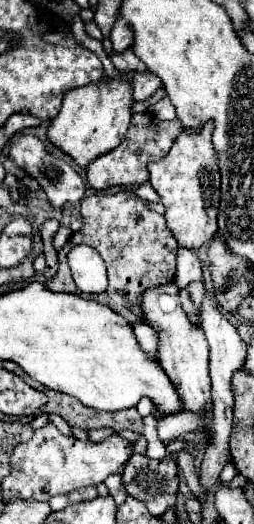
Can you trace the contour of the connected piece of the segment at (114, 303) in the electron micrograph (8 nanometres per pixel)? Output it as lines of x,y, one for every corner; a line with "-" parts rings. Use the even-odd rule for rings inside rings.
120,191
116,195
90,195
82,199
80,213
84,219
84,227
68,239
68,243
58,251
58,273
52,279
46,279
46,287
50,291
76,293
80,297
88,297
102,305
108,305
112,311
120,313
130,325
136,321
144,321
142,313
142,293
150,287
166,285
174,281
176,273
176,249
178,241
170,235
166,227
166,219
152,211
144,199
140,199
134,191
-
86,243
92,245
108,267
108,289
104,293
82,293
72,281
66,255
70,247

